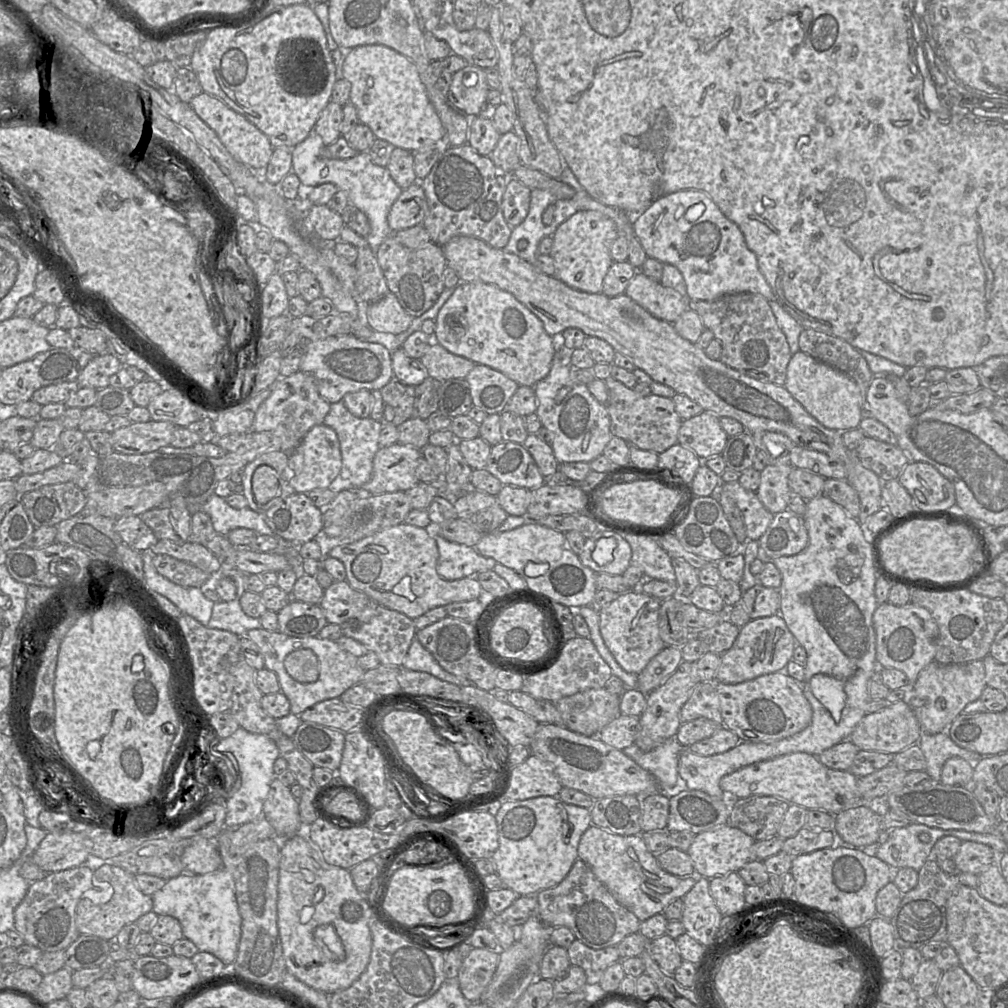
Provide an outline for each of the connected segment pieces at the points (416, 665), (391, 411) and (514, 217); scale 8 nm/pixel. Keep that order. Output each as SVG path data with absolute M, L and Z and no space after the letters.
M416 637L411 642L402 667L409 670L427 672L441 680L456 684L460 687L474 685L467 677L457 677L443 669L431 652Z
M393 377L379 391L383 398L383 424L396 427L413 417L415 387Z
M509 177L502 199L503 215L514 228L526 218L530 208L531 189L514 177Z

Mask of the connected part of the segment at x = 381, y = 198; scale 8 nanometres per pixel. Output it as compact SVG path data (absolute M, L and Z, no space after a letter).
M313 128L305 140L292 148L292 172L306 187L332 183L339 190L346 192L349 202L361 210L369 220L370 232L365 239L376 254L384 240L392 235L387 217L392 204L403 189L395 183L386 167L379 166L372 161L368 151L360 152L347 159L328 159L322 157L322 150L325 147L322 138L314 132Z

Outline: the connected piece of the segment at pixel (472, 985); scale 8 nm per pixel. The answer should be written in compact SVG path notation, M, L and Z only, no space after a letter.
M473 948L458 972L460 990L469 1002L479 1002L492 981L500 955L492 950Z

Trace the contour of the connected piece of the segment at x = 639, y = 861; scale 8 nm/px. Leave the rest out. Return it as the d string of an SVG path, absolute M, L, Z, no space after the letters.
M591 824L580 838L578 858L592 870L596 877L607 887L614 898L631 911L641 922L655 914L662 913L670 902L683 898L696 883L697 876L679 877L665 871L658 863L656 855L650 852L638 835L618 835Z

